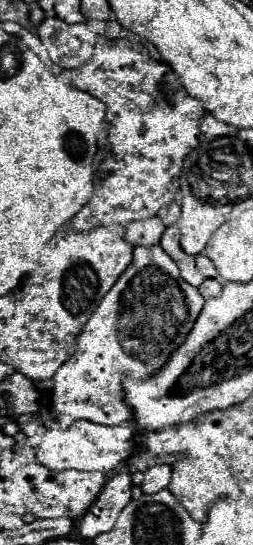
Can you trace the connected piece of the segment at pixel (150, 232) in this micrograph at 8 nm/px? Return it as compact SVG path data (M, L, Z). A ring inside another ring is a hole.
M148 217L142 221L132 221L124 231L124 239L132 245L152 245L152 243L158 243L158 237L162 231L164 231L164 225L160 223L160 219Z

